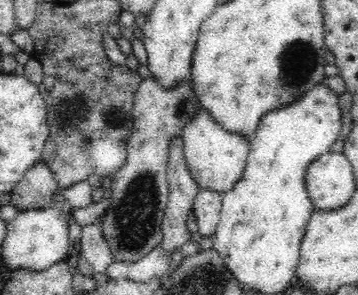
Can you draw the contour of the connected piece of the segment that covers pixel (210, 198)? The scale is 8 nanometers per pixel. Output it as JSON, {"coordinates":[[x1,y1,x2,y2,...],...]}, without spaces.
{"coordinates":[[200,187,193,202,192,213,201,235,212,235,217,228,222,209,222,193,207,187]]}

